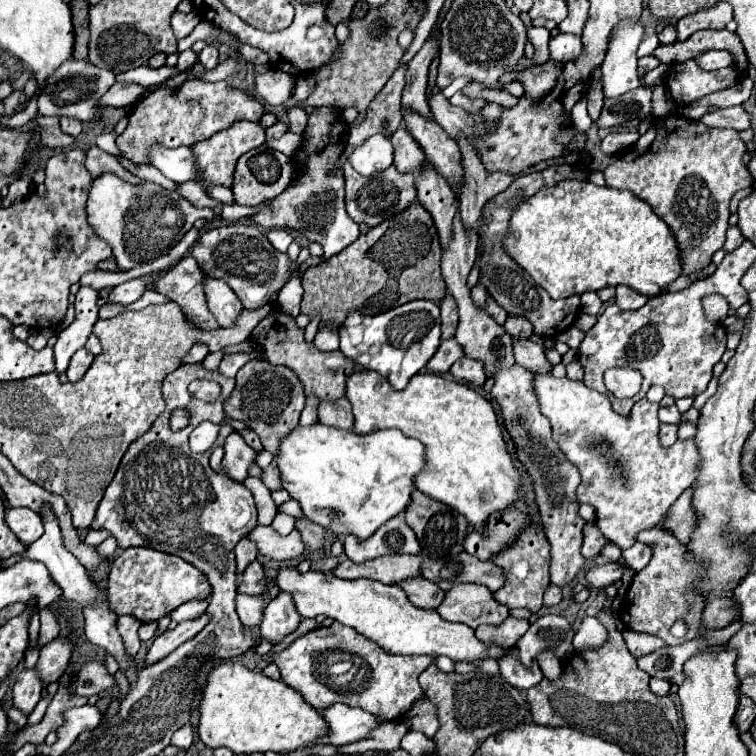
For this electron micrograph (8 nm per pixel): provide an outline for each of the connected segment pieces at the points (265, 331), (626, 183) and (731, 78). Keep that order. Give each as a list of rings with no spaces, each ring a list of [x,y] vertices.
[[[275,310],[253,330],[251,340],[255,340],[267,354],[271,364],[283,364],[291,368],[305,388],[305,396],[317,396],[319,400],[339,400],[347,392],[347,378],[355,372],[355,362],[345,358],[341,350],[335,352],[321,352],[313,344],[307,344],[303,338],[303,330],[295,324],[293,316]]]
[[[665,116],[657,118],[655,124],[655,140],[651,142],[649,150],[635,158],[633,162],[615,162],[603,170],[605,182],[617,190],[631,190],[637,198],[647,202],[675,232],[681,258],[683,258],[683,274],[689,276],[691,272],[705,268],[711,262],[711,256],[723,248],[725,244],[725,230],[729,226],[729,202],[735,192],[753,186],[753,176],[743,164],[743,154],[747,152],[747,144],[739,138],[739,132],[733,128],[711,128],[703,122],[689,122],[681,116]]]
[[[687,60],[687,62],[675,64],[671,68],[671,74],[667,74],[665,82],[667,82],[667,88],[671,90],[671,96],[675,102],[689,104],[711,92],[733,86],[739,78],[740,73],[735,67],[707,72],[707,70],[701,70],[695,64],[695,60]]]

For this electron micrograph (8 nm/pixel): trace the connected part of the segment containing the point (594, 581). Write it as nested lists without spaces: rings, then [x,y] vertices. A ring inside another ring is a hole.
[[[609,562],[609,564],[605,564],[605,566],[597,566],[597,568],[587,570],[585,578],[587,578],[587,582],[589,582],[591,586],[605,588],[607,584],[613,584],[613,582],[621,580],[625,572],[627,572],[627,566],[617,564],[617,562]]]

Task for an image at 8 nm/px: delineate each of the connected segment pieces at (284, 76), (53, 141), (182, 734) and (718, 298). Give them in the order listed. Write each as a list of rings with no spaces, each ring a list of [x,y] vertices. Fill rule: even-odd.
[[[267,70],[263,74],[255,74],[255,96],[271,106],[283,106],[295,88],[295,80],[291,74],[281,70]]]
[[[37,116],[37,124],[41,128],[41,142],[43,142],[43,146],[47,146],[51,150],[59,150],[59,148],[67,148],[67,146],[73,144],[73,138],[67,136],[65,132],[61,132],[59,118]]]
[[[183,726],[183,728],[179,728],[175,734],[173,734],[173,740],[171,740],[171,744],[175,744],[175,746],[179,746],[179,748],[191,748],[191,744],[193,744],[193,726]]]
[[[709,294],[702,299],[705,304],[704,310],[707,319],[713,324],[721,324],[727,318],[729,312],[729,304],[721,294]]]

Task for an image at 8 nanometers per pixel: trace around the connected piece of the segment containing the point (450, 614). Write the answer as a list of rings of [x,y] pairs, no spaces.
[[[457,584],[447,594],[437,608],[443,620],[463,622],[471,628],[481,624],[499,626],[509,616],[509,608],[499,604],[489,588],[477,584]]]

